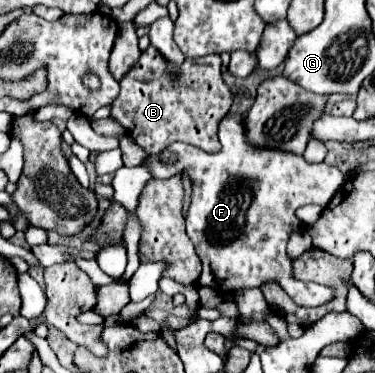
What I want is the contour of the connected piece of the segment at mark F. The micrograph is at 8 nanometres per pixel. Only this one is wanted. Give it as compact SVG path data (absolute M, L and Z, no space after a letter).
M229 112L221 122L219 122L219 130L217 130L217 134L219 134L219 142L221 142L221 152L215 152L215 154L209 154L209 152L205 152L205 150L201 150L201 148L195 148L195 146L189 146L189 144L173 144L173 146L169 146L167 150L171 150L171 152L175 152L175 154L179 154L179 162L177 164L161 164L159 162L159 156L149 156L147 160L145 160L145 164L151 168L151 174L153 174L153 178L159 179L169 179L176 174L187 174L187 176L191 176L191 184L193 184L193 190L191 190L191 204L189 204L189 208L187 208L187 214L185 214L185 220L187 220L187 234L189 234L189 238L193 240L193 244L205 244L205 268L203 268L203 272L201 272L201 276L199 276L199 280L197 280L197 284L199 286L209 286L209 288L213 288L213 290L219 290L219 288L223 288L223 294L227 294L227 292L233 292L233 290L237 290L237 288L251 288L251 286L261 286L261 284L265 284L269 278L281 278L281 288L293 298L293 302L295 304L299 304L299 306L307 306L307 308L315 308L315 306L323 306L323 304L327 304L327 302L331 302L333 300L333 296L335 296L335 292L333 292L333 288L329 288L329 286L321 286L321 284L313 284L313 282L299 282L299 280L293 280L291 278L291 260L287 258L287 252L285 252L285 248L287 248L287 240L289 240L289 236L291 236L291 232L295 230L295 228L299 228L299 220L295 218L295 210L299 208L299 206L305 206L305 204L319 204L319 206L327 206L329 204L329 200L333 198L333 194L343 186L343 182L345 182L345 176L343 176L343 172L341 170L337 170L335 166L329 166L329 164L325 164L325 162L321 162L321 164L307 164L305 160L303 160L303 156L299 156L299 154L291 154L291 152L283 152L283 150L271 150L271 148L259 148L259 146L251 146L249 144L249 140L247 140L247 132L245 132L245 124L243 124L243 120L245 120L245 116L243 114L235 114L235 112Z

